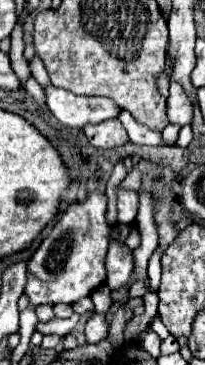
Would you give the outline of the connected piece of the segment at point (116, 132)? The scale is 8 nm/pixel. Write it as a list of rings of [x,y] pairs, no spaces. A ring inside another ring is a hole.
[[[107,119],[107,121],[99,123],[99,125],[87,125],[83,129],[83,133],[89,139],[89,143],[93,147],[99,147],[99,149],[121,147],[121,145],[125,145],[129,141],[127,131],[123,129],[119,119]]]

